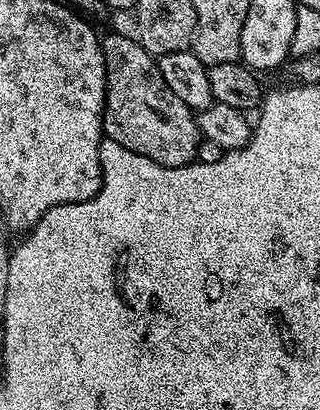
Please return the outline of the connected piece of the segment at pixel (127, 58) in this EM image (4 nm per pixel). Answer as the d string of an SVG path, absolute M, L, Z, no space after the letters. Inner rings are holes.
M111 33L101 44L108 71L104 134L165 167L192 164L199 152L199 123L192 109L167 86L158 60L134 36Z

